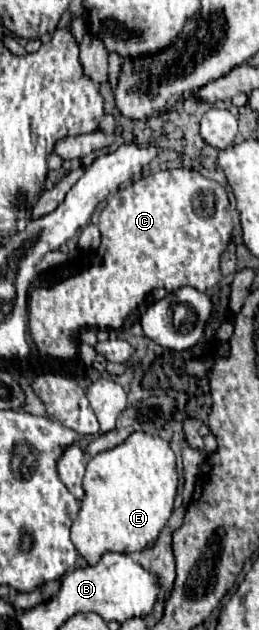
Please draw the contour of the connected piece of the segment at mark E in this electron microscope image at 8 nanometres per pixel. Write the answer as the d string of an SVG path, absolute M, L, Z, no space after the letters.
M132 432L116 448L96 454L94 458L90 458L86 466L86 474L82 480L84 498L72 524L72 542L76 550L86 558L88 564L96 564L106 552L132 554L144 550L158 538L158 534L166 526L172 514L176 486L178 486L178 474L174 464L174 452L168 440L160 436L152 436L146 432Z

